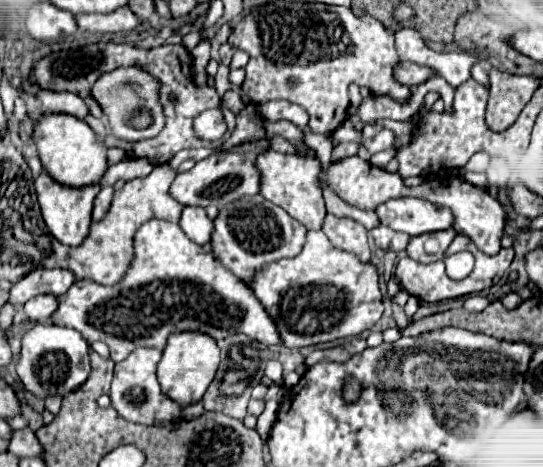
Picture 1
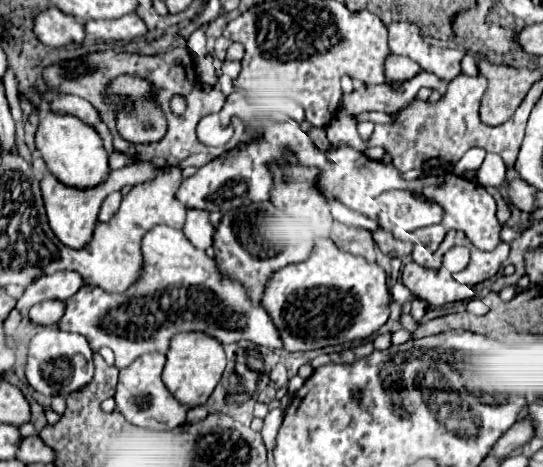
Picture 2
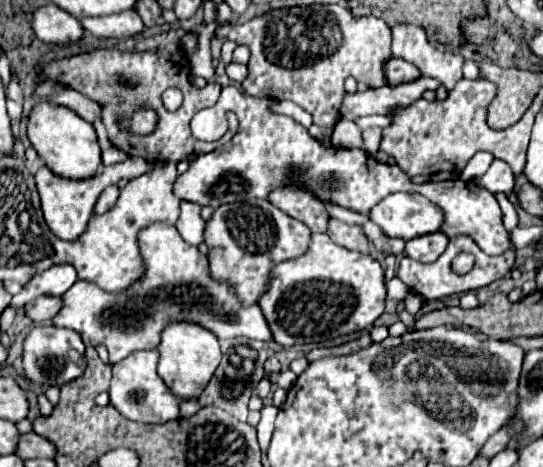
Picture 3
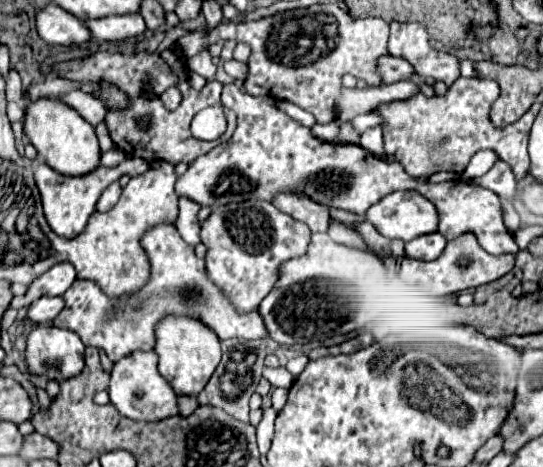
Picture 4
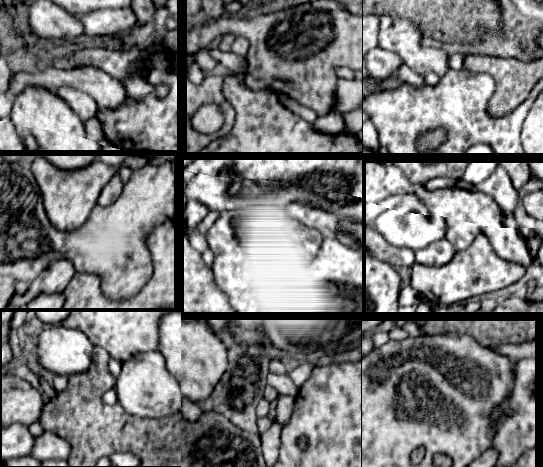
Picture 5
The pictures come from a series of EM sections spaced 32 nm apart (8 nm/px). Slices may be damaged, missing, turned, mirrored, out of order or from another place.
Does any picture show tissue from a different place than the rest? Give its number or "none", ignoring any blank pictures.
none

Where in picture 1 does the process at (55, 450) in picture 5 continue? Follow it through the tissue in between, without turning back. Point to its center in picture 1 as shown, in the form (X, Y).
(24, 444)

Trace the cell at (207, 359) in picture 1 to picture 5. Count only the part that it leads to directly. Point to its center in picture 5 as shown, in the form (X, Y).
(193, 359)

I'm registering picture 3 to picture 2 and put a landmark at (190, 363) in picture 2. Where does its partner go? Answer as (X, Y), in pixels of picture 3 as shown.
(185, 358)

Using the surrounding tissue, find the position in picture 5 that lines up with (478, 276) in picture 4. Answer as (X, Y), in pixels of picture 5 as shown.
(489, 284)

